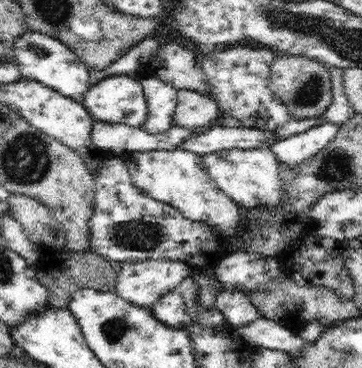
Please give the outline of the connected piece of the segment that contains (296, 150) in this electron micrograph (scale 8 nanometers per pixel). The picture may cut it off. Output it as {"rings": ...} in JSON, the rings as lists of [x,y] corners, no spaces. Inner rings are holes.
{"rings":[[[339,123],[315,125],[303,133],[276,141],[274,145],[271,145],[270,150],[281,164],[293,167],[297,163],[309,161],[313,155],[331,143],[339,128]]]}

